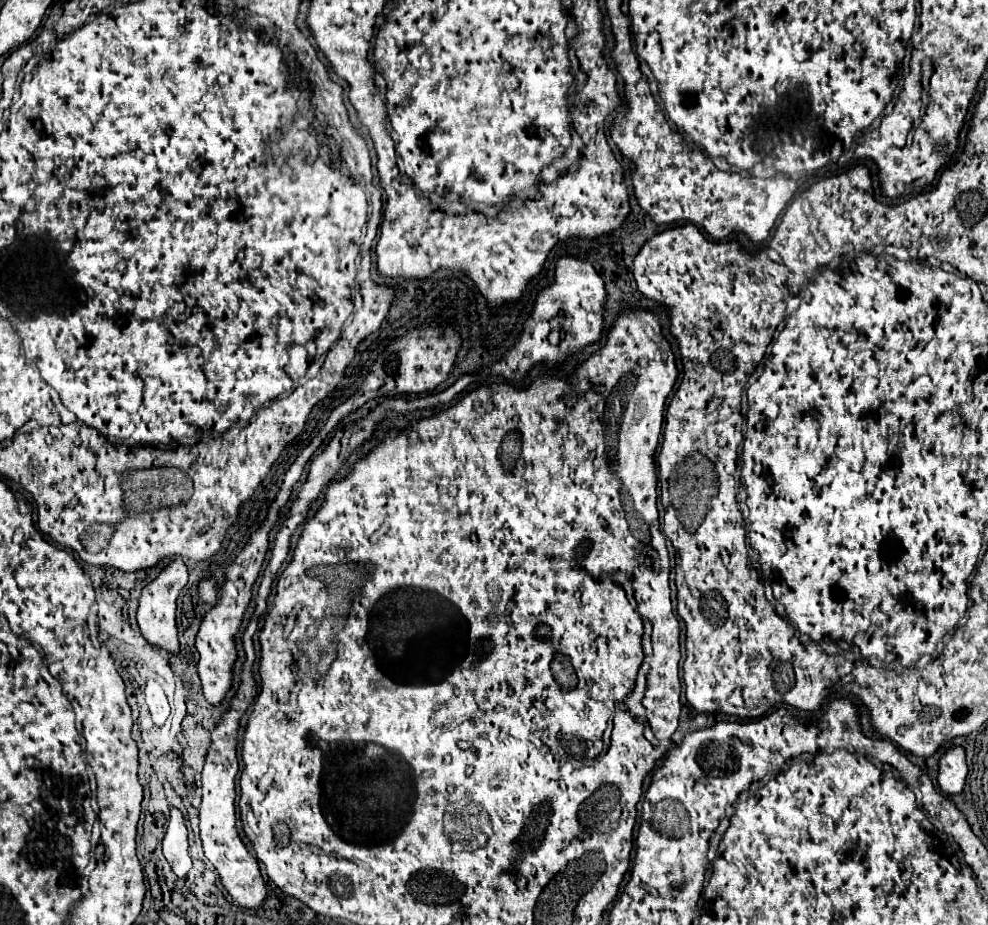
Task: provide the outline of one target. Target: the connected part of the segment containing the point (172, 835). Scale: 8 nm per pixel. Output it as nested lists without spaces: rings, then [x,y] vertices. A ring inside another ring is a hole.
[[[171,809],[169,817],[169,827],[163,839],[163,855],[171,865],[171,871],[177,877],[185,877],[191,869],[191,857],[187,853],[189,843],[187,843],[187,827],[185,819],[179,809]]]

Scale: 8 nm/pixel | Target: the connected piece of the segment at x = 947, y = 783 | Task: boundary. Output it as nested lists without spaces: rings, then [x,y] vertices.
[[[951,747],[939,761],[939,787],[945,795],[957,795],[965,787],[967,779],[967,761],[963,747]]]

